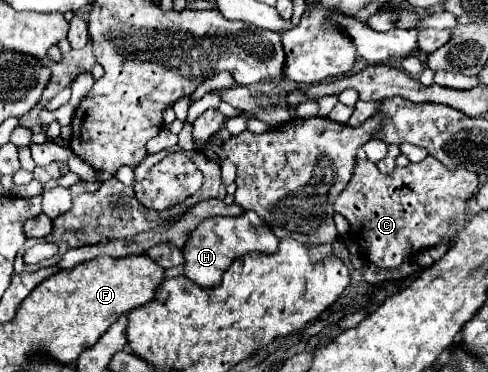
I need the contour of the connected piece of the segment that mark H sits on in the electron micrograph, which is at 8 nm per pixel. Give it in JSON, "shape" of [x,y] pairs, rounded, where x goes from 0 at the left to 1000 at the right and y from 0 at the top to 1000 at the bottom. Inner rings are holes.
{"shape":[[[500,570],[488,586],[475,586],[475,581],[439,581],[439,586],[418,591],[406,613],[398,613],[389,624],[385,656],[377,661],[377,699],[381,699],[381,731],[377,737],[381,737],[381,747],[389,747],[393,758],[402,758],[406,769],[434,774],[434,769],[447,769],[451,763],[455,737],[467,726],[467,715],[484,694],[496,694],[500,683],[516,683],[516,677],[549,677],[549,683],[557,677],[561,683],[570,672],[570,656],[574,656],[574,645],[545,608],[545,597],[533,581],[525,581],[520,570]]]}

